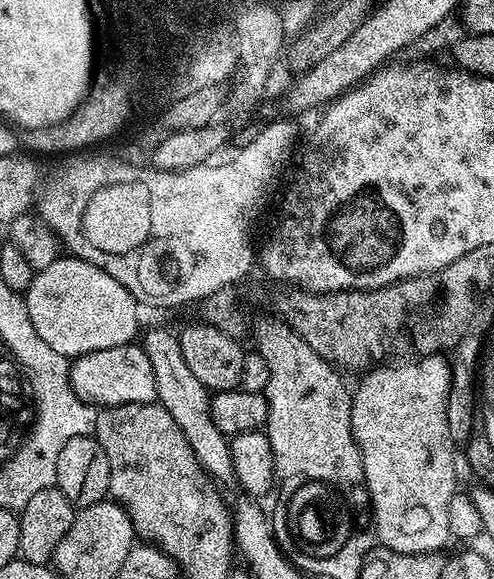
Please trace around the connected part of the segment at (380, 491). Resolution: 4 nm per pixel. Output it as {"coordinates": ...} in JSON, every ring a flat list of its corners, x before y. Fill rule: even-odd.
{"coordinates":[[425,355,398,366,376,366,367,371,352,394,351,430,359,446,364,488,372,504,377,542,399,554,437,553,451,539,447,509,456,493,454,429,448,412,452,372,443,355]]}

